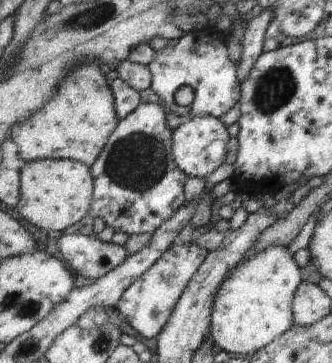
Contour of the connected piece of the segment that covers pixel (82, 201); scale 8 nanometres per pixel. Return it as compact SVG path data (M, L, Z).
M41 159L25 162L20 171L20 201L16 209L31 224L47 231L61 231L91 215L95 187L90 166L75 159Z

